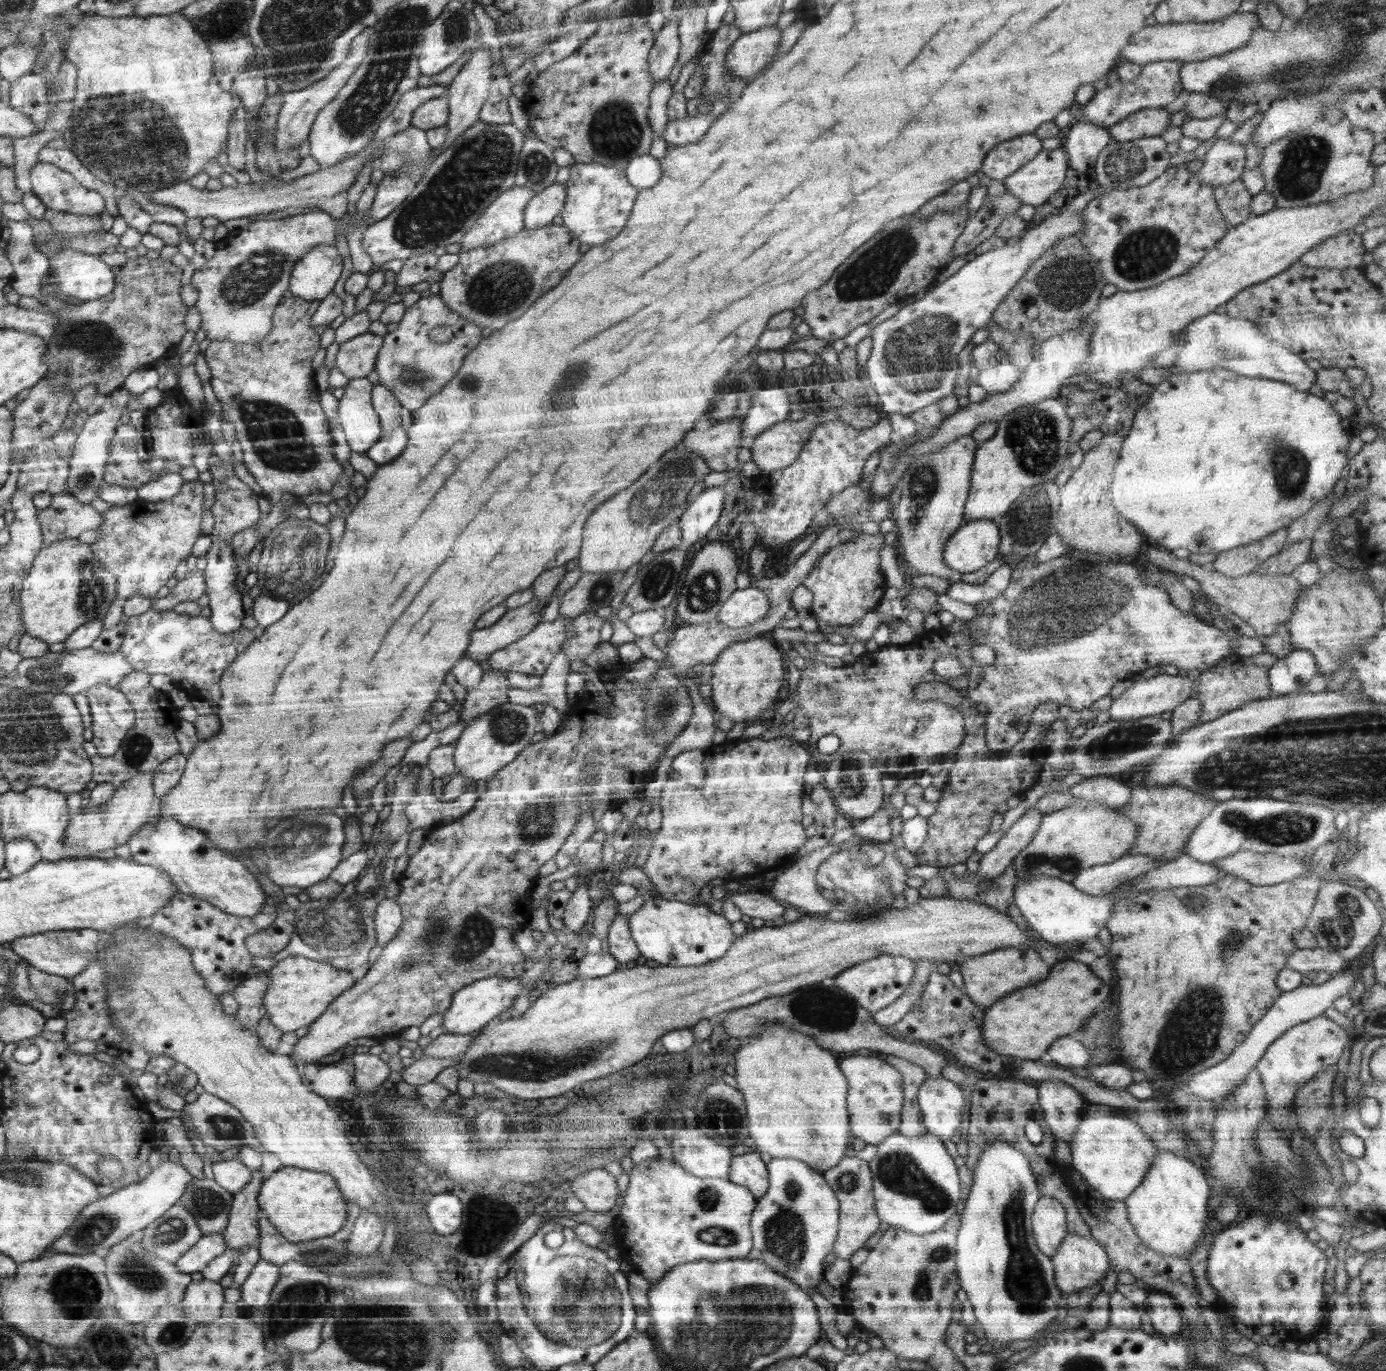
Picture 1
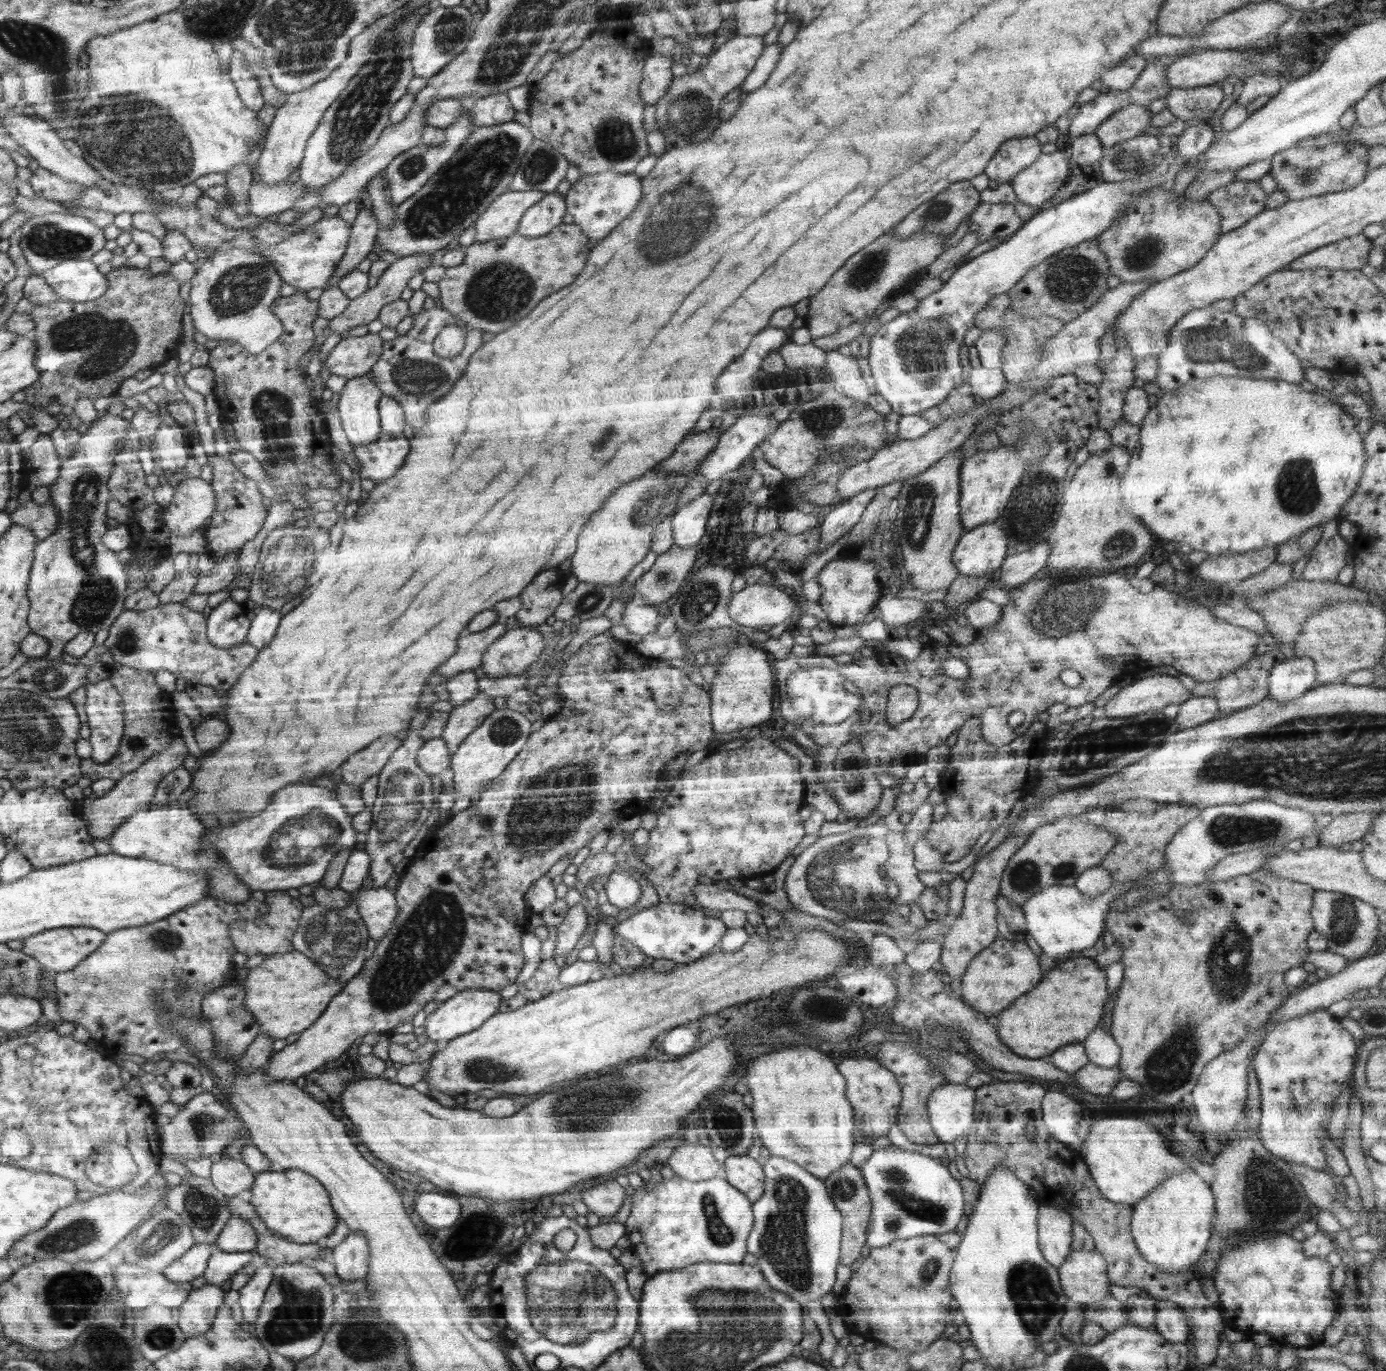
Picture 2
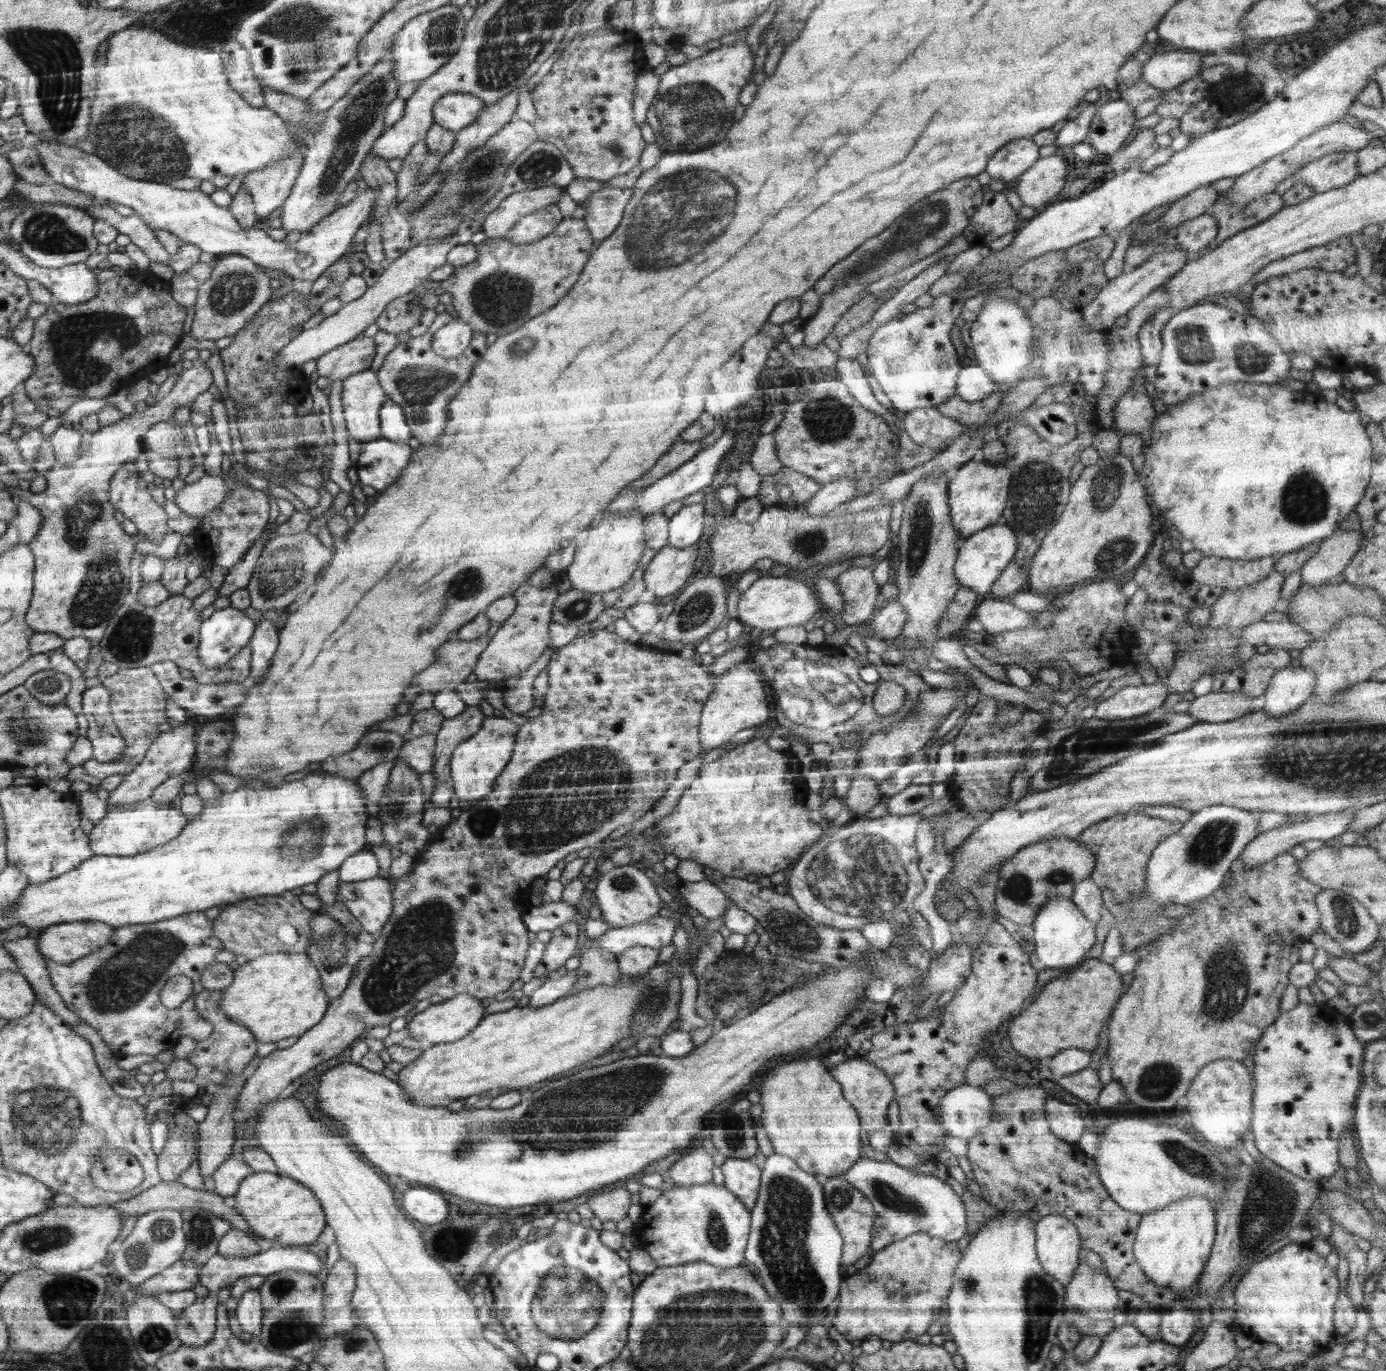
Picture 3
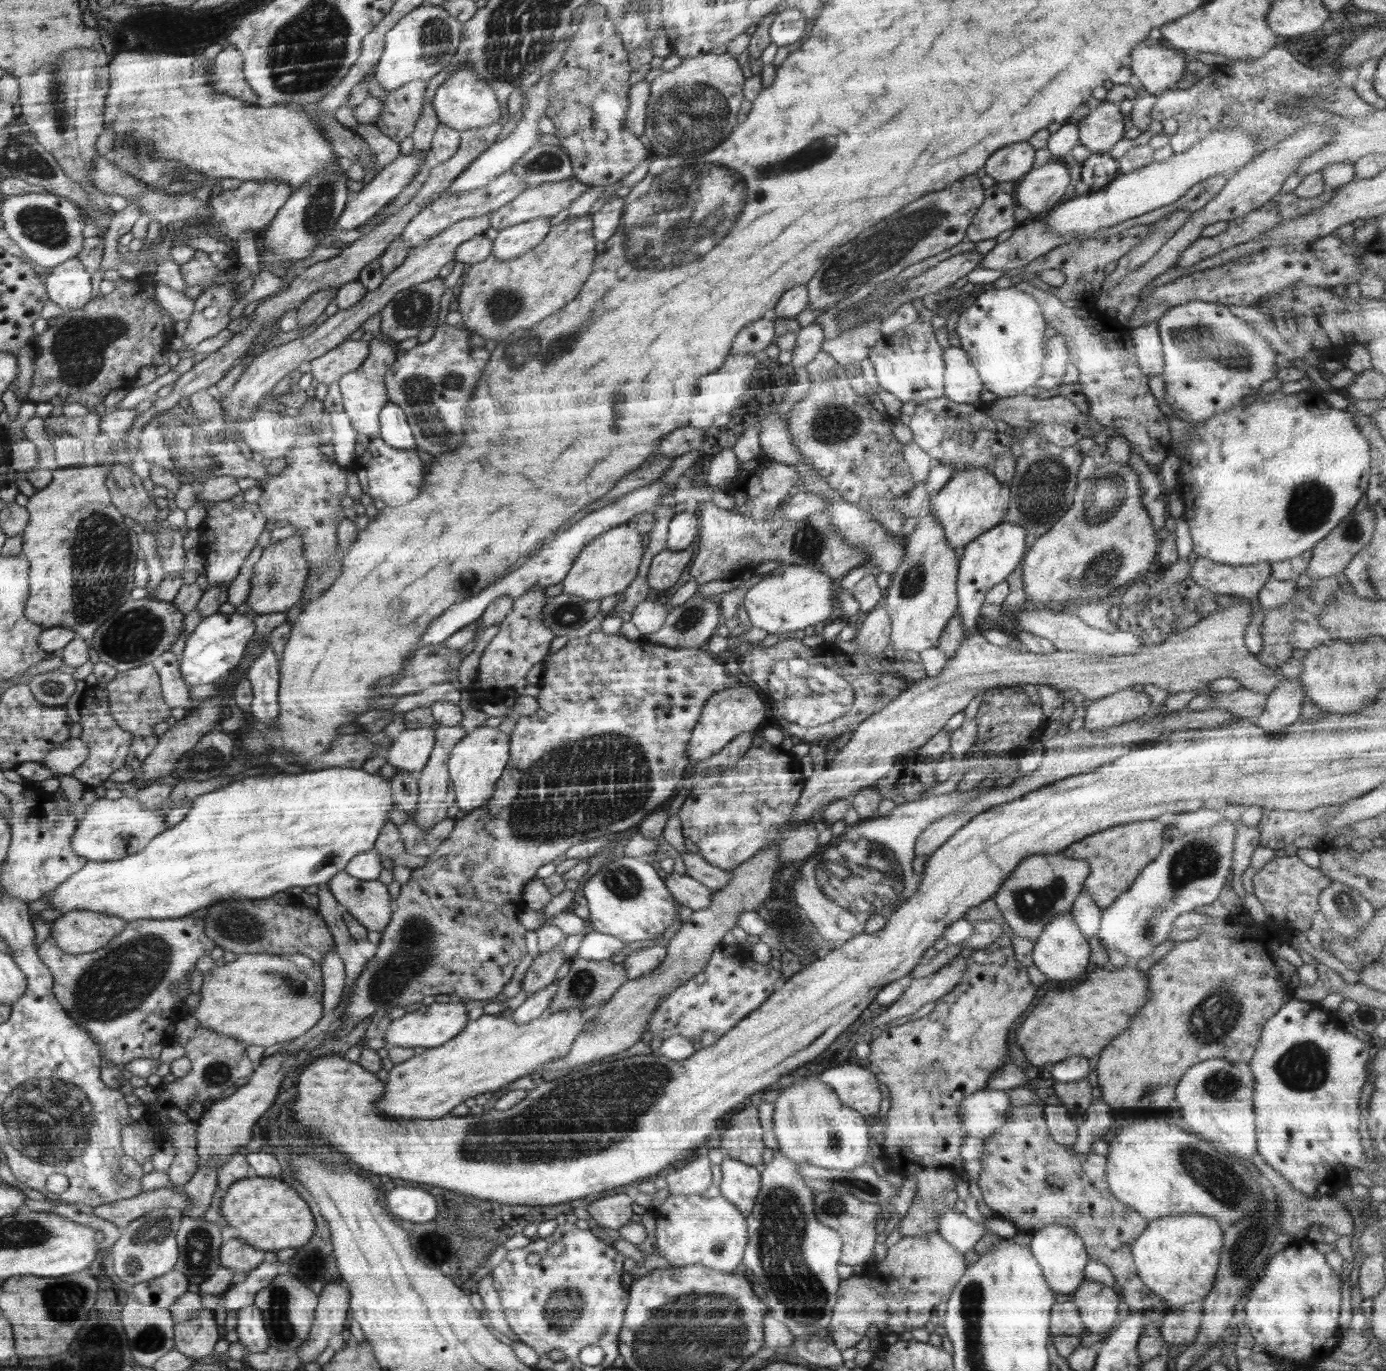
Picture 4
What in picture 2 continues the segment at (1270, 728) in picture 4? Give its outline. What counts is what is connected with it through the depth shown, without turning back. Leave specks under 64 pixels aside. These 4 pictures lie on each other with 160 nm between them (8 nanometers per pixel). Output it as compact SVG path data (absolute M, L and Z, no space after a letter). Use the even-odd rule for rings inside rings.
M1289 657L1272 668L1269 675L1268 698L1289 701L1301 697L1317 684L1315 663L1308 657Z

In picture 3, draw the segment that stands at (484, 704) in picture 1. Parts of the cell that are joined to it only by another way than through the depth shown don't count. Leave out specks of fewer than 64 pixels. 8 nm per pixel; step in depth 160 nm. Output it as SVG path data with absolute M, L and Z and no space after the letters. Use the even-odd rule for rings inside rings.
M467 705L466 708L451 719L445 719L441 729L435 734L438 743L435 749L435 766L432 774L437 782L444 782L450 776L450 758L455 749L467 738L475 735L486 721L486 716L479 708L479 705Z

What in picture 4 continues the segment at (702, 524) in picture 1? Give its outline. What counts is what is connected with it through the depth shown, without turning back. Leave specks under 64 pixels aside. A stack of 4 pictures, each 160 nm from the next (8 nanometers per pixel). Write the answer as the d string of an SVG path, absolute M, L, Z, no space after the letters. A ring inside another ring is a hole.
M697 512L675 514L669 524L667 532L667 548L679 551L688 548L699 532L699 518Z

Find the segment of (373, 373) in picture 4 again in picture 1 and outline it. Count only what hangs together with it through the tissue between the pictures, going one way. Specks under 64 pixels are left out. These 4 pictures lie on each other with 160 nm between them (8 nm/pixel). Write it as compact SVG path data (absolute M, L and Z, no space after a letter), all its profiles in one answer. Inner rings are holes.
M367 377L350 379L349 383L344 387L343 398L338 401L338 417L352 452L365 453L381 438L381 421L378 414L374 411L371 401L373 387Z

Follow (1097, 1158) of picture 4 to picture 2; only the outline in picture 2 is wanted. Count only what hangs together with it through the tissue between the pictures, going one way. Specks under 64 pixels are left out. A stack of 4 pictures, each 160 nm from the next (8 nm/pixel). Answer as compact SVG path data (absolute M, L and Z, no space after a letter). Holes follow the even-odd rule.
M995 1080L992 1084L976 1088L975 1121L966 1134L968 1142L963 1156L968 1168L969 1178L982 1186L994 1169L1008 1168L1023 1183L1026 1183L1033 1191L1036 1191L1038 1204L1066 1211L1073 1222L1080 1224L1092 1236L1095 1242L1094 1250L1098 1251L1106 1261L1107 1277L1111 1284L1116 1286L1138 1286L1138 1288L1148 1292L1150 1297L1172 1300L1172 1302L1175 1302L1183 1309L1217 1306L1204 1297L1201 1280L1194 1275L1190 1268L1183 1270L1183 1272L1169 1273L1161 1271L1155 1264L1144 1260L1131 1234L1130 1224L1132 1222L1133 1205L1112 1202L1104 1198L1099 1188L1095 1185L1080 1150L1073 1151L1068 1148L1067 1144L1059 1142L1049 1134L1043 1122L1043 1111L1041 1110L1041 1102L1046 1092L1047 1090L1039 1084L1021 1081L1006 1082ZM1028 1120L1032 1120L1034 1130L1036 1130L1036 1136L1033 1140L1028 1140L1026 1135Z

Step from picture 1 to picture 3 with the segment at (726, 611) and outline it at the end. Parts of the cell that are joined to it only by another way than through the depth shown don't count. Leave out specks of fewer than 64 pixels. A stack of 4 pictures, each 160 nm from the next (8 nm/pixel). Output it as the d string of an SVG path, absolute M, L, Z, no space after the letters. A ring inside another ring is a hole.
M761 576L739 596L737 620L763 632L775 632L788 626L804 626L820 610L819 597L810 580L800 577Z

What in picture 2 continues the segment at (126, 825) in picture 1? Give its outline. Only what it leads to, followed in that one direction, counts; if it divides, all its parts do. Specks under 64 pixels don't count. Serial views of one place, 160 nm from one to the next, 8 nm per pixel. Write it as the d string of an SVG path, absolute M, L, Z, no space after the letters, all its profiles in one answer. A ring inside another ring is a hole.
M173 737L170 747L164 749L144 763L142 767L138 767L132 771L130 775L124 776L115 784L115 787L93 801L91 811L84 817L88 834L93 840L102 840L110 838L115 834L115 830L124 824L127 819L135 815L138 811L148 809L154 803L154 792L158 790L159 783L168 776L176 768L182 767L187 760L186 744L179 739Z

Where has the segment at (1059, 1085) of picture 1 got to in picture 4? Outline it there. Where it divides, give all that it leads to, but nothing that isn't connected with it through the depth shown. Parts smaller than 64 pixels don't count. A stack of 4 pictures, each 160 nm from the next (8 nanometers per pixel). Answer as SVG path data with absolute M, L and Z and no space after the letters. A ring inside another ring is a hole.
M1045 1105L1043 1107L1045 1124L1050 1136L1057 1142L1071 1147L1077 1139L1079 1126L1069 1115L1066 1107Z

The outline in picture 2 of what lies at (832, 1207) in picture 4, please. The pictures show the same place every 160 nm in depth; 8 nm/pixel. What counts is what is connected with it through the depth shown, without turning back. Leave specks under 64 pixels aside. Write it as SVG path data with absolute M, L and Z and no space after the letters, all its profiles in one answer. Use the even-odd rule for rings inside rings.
M848 1163L843 1168L835 1170L830 1176L823 1179L828 1190L830 1200L843 1216L843 1232L841 1236L840 1264L851 1265L857 1258L860 1258L862 1246L865 1245L868 1235L868 1226L871 1219L871 1198L866 1188L862 1171L854 1164Z

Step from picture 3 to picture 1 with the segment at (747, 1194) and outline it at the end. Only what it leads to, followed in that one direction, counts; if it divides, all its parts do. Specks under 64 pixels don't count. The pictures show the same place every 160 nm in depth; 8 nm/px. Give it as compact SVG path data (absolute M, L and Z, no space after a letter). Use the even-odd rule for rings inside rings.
M756 1151L732 1158L728 1179L748 1188L757 1199L764 1196L769 1187L766 1164Z

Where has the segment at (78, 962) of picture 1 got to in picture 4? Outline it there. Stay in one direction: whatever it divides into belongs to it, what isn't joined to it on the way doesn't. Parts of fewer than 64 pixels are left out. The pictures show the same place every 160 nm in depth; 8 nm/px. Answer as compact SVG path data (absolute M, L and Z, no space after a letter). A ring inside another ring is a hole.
M71 910L53 921L51 937L64 952L84 954L107 946L126 926L122 916Z

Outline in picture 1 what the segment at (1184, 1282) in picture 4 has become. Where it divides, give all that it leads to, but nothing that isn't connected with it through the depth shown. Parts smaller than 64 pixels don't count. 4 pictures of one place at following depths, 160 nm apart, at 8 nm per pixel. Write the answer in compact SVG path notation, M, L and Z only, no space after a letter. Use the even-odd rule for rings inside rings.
M1162 1151L1156 1155L1152 1168L1144 1175L1142 1182L1125 1198L1127 1215L1136 1236L1147 1247L1162 1256L1187 1257L1194 1250L1204 1235L1208 1217L1208 1196L1210 1186L1204 1176L1187 1158L1178 1158L1174 1154Z

